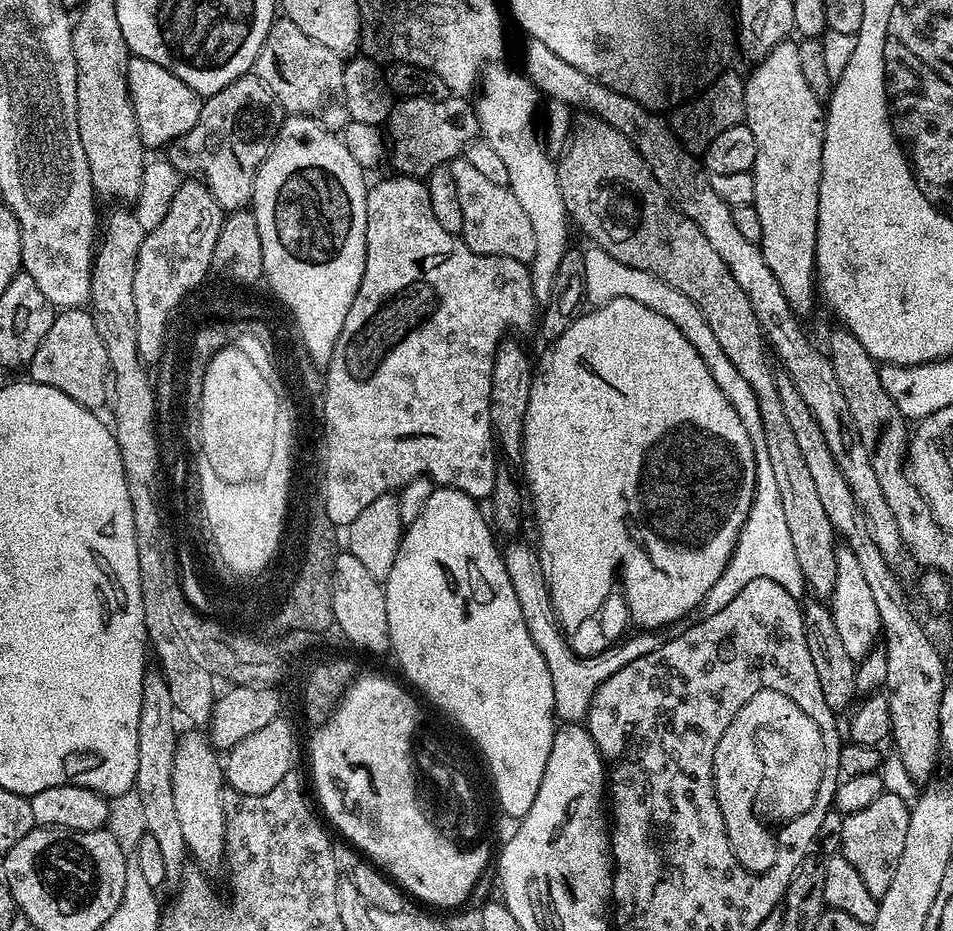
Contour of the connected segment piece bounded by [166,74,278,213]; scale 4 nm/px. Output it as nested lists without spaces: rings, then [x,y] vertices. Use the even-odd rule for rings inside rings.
[[[254,74],[238,77],[234,82],[230,82],[230,86],[218,90],[218,94],[204,100],[202,114],[198,114],[198,122],[194,122],[194,126],[190,126],[186,134],[182,134],[167,145],[167,163],[172,164],[181,177],[201,181],[208,192],[214,194],[218,206],[224,209],[225,213],[247,209],[252,202],[256,172],[272,148],[272,141],[278,127],[278,116],[276,120],[272,108],[274,109],[272,93],[261,80]]]

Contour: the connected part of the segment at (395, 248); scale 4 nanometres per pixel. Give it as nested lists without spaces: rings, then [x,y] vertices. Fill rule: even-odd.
[[[392,175],[390,180],[382,180],[372,184],[366,198],[366,270],[362,274],[362,282],[358,286],[358,294],[354,294],[354,302],[350,306],[350,314],[346,314],[346,322],[342,322],[342,334],[338,334],[338,342],[332,351],[332,357],[323,377],[323,389],[326,392],[325,410],[323,414],[326,462],[323,483],[324,504],[330,522],[335,526],[346,526],[374,502],[374,498],[395,493],[405,488],[419,476],[426,476],[433,485],[442,488],[457,488],[478,502],[489,499],[494,490],[496,473],[496,456],[498,448],[494,443],[494,433],[490,422],[490,386],[492,385],[492,367],[494,354],[501,340],[509,335],[513,328],[516,332],[524,332],[535,325],[538,320],[538,305],[532,290],[532,273],[529,265],[518,262],[514,258],[501,256],[479,256],[464,245],[457,233],[442,230],[438,218],[434,218],[434,210],[430,207],[428,185],[423,179],[415,176]]]

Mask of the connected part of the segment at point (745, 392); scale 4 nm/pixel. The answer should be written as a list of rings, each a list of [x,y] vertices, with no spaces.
[[[585,247],[583,254],[585,297],[589,301],[592,299],[591,303],[596,306],[614,299],[633,299],[634,302],[648,306],[650,310],[654,310],[676,324],[682,330],[682,334],[686,334],[690,346],[694,346],[694,350],[698,350],[698,354],[706,362],[714,382],[718,382],[722,394],[726,394],[738,418],[742,418],[752,439],[754,450],[757,452],[756,497],[752,503],[748,521],[744,523],[744,528],[740,531],[740,540],[736,543],[736,550],[732,553],[726,570],[718,578],[718,582],[714,582],[710,594],[706,594],[702,605],[703,615],[718,614],[722,606],[730,606],[730,602],[738,598],[742,586],[746,586],[746,582],[754,582],[754,578],[770,578],[781,584],[790,595],[797,598],[803,597],[803,592],[806,592],[804,575],[798,566],[798,558],[794,558],[794,542],[790,542],[790,530],[786,527],[786,513],[782,511],[782,498],[774,482],[774,470],[770,470],[768,453],[764,451],[764,427],[758,410],[758,398],[754,390],[750,390],[750,382],[746,382],[742,374],[734,368],[730,358],[726,358],[722,346],[718,346],[718,338],[714,338],[710,326],[706,326],[706,318],[702,318],[702,310],[698,310],[698,306],[694,306],[694,302],[690,302],[686,294],[674,290],[674,286],[666,286],[666,282],[654,278],[654,274],[646,274],[646,270],[634,270],[618,262],[618,258],[610,258],[610,254],[606,254],[606,250],[601,248]]]

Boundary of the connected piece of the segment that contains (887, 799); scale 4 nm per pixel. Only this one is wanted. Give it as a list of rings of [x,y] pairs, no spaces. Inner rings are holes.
[[[884,791],[878,798],[874,798],[874,802],[870,802],[870,806],[864,806],[862,810],[850,812],[844,816],[842,822],[842,838],[838,849],[839,855],[846,858],[846,862],[850,862],[862,880],[866,882],[866,888],[870,890],[870,894],[874,894],[877,898],[882,894],[886,894],[886,890],[890,890],[890,881],[894,879],[894,870],[898,870],[898,861],[902,859],[902,850],[906,847],[906,830],[910,827],[910,805],[902,802],[896,794]]]

